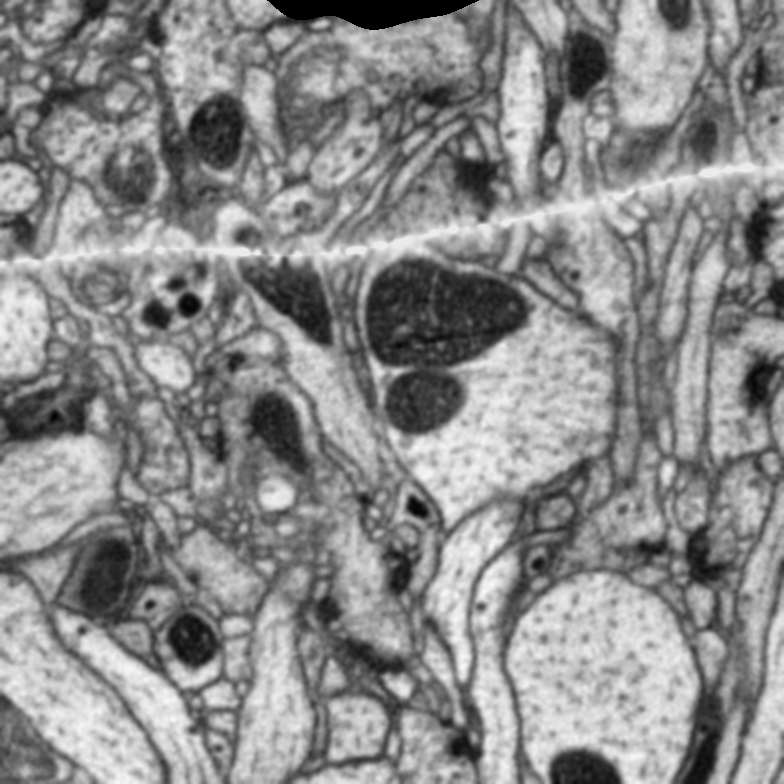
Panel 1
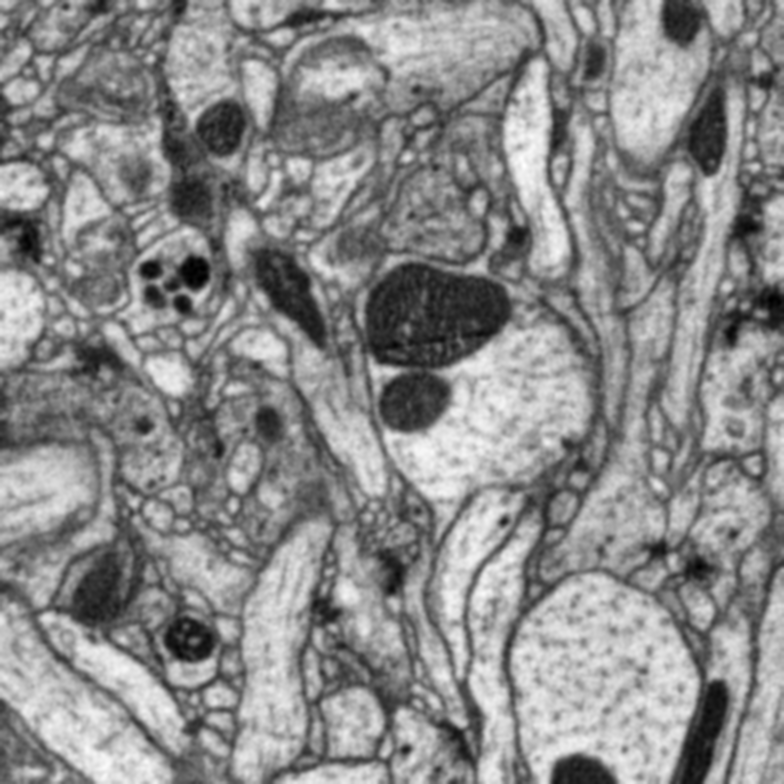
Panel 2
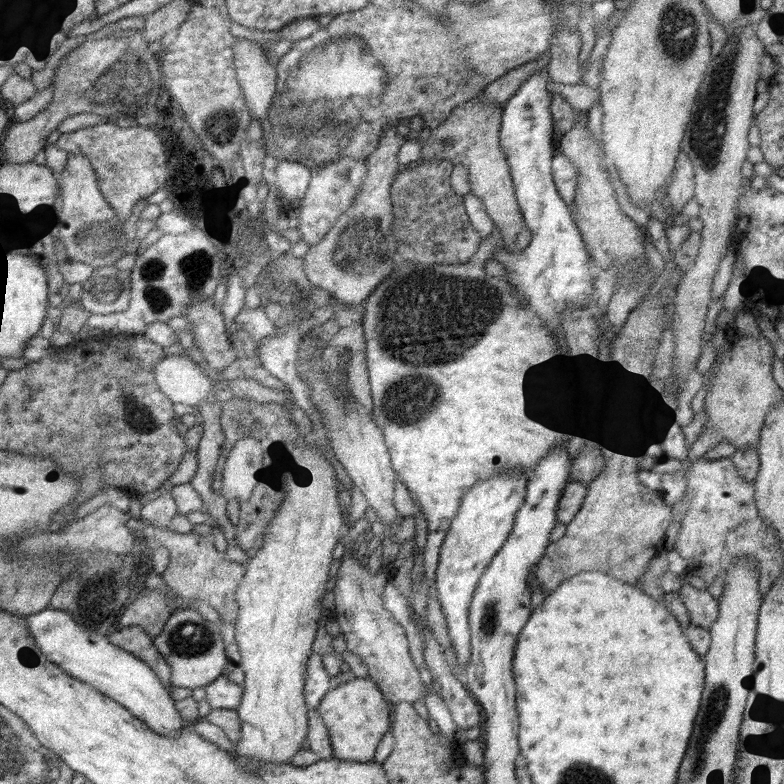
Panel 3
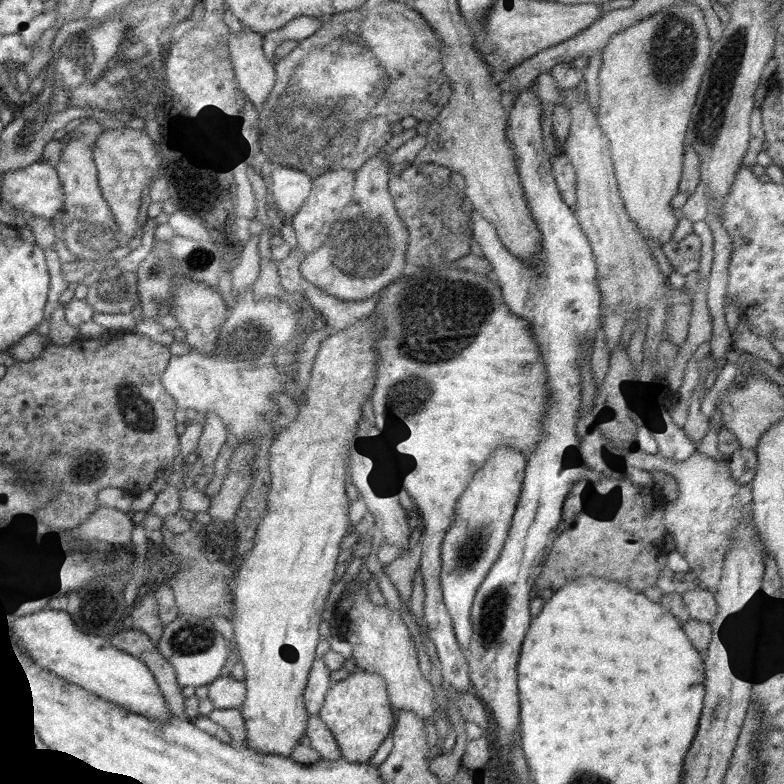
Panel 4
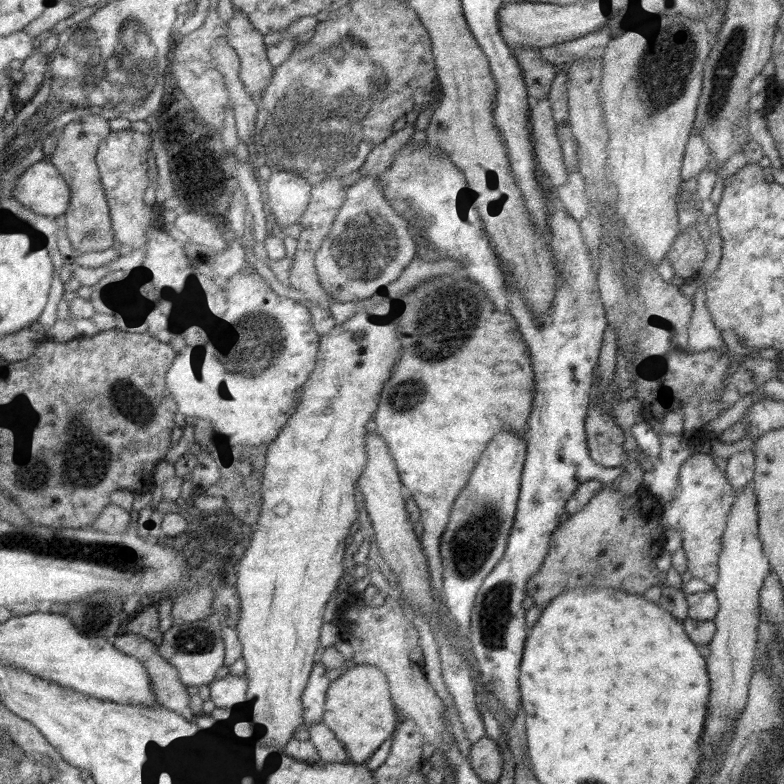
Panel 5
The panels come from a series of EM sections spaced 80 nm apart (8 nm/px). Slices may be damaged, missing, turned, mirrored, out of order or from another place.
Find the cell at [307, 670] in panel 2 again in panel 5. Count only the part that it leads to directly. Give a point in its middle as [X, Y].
[313, 696]

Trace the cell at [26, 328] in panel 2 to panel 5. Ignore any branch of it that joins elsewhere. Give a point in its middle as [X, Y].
[9, 287]

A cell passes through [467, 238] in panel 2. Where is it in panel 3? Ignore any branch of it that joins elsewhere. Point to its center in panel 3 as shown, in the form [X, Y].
[430, 226]

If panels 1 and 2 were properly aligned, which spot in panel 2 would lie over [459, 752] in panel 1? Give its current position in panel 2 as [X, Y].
[453, 753]

